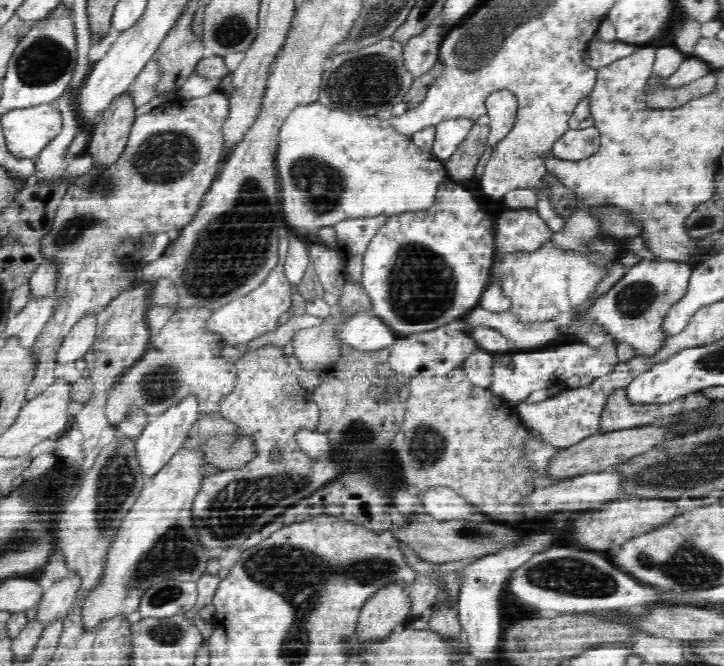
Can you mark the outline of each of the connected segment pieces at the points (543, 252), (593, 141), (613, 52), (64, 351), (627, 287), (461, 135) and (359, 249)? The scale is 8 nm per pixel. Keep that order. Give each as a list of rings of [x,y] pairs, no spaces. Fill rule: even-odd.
[[[552,239],[536,252],[518,252],[515,255],[495,256],[492,264],[491,279],[502,280],[503,295],[511,300],[510,312],[519,320],[538,323],[555,320],[558,314],[573,312],[578,305],[584,304],[600,280],[604,280],[605,268],[589,263],[589,257],[580,252],[561,251]]]
[[[592,125],[588,128],[569,128],[553,144],[551,154],[560,160],[584,160],[600,148],[599,130]]]
[[[592,38],[586,52],[584,52],[584,61],[586,61],[586,65],[599,69],[620,60],[620,58],[630,56],[630,54],[636,52],[638,47],[633,44],[624,44],[618,40],[598,42],[595,38]]]
[[[86,314],[78,320],[77,324],[72,328],[70,334],[66,336],[60,352],[57,354],[57,362],[60,364],[75,363],[76,360],[83,358],[84,354],[92,348],[96,338],[96,314]]]
[[[672,260],[638,262],[611,289],[608,289],[604,295],[599,296],[595,303],[592,303],[587,314],[582,316],[582,320],[594,321],[596,325],[604,326],[604,329],[608,330],[608,334],[615,338],[616,343],[632,345],[636,349],[636,357],[654,355],[670,336],[668,333],[664,333],[663,320],[666,318],[667,312],[671,310],[671,306],[683,298],[692,270],[693,268],[687,263]]]
[[[464,117],[452,118],[435,124],[436,134],[432,146],[432,154],[435,158],[440,161],[448,160],[459,144],[466,140],[466,136],[474,124],[474,119]]]
[[[385,215],[347,219],[334,225],[337,252],[352,282],[361,284],[364,254],[368,244],[388,221]]]

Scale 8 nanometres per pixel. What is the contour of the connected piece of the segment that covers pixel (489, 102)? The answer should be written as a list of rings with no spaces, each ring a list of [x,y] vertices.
[[[508,89],[491,92],[487,96],[485,107],[490,118],[487,145],[496,148],[496,144],[514,128],[518,112],[517,96]]]

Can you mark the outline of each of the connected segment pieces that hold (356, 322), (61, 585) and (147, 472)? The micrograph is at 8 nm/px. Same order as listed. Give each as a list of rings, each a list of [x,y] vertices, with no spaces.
[[[352,315],[334,330],[342,345],[373,351],[392,346],[398,336],[375,315]]]
[[[68,574],[63,581],[52,582],[43,592],[42,600],[35,610],[35,619],[45,627],[58,618],[64,619],[71,611],[80,585],[81,580],[77,574]]]
[[[190,394],[186,398],[182,398],[178,404],[170,406],[158,416],[150,416],[147,425],[141,432],[141,435],[135,440],[135,449],[139,459],[139,467],[144,474],[146,481],[152,479],[161,468],[178,452],[184,444],[184,440],[188,438],[188,432],[192,428],[192,424],[198,420],[199,404],[197,398]]]

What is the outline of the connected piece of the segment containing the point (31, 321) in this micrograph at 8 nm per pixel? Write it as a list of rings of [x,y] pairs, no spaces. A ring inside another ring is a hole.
[[[55,292],[44,298],[30,299],[26,306],[20,312],[15,313],[6,324],[4,339],[20,337],[23,348],[31,348],[44,330],[47,320],[50,320],[56,305]]]

